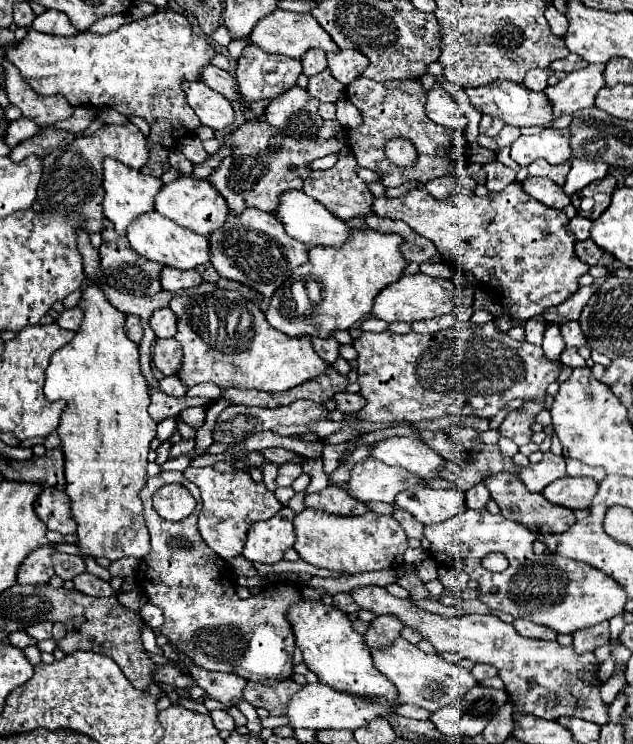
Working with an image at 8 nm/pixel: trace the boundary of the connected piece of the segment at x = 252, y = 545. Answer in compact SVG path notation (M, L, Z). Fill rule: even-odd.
M282 507L278 515L266 521L256 521L248 529L248 539L242 555L248 561L274 565L284 557L284 551L294 545L294 511Z

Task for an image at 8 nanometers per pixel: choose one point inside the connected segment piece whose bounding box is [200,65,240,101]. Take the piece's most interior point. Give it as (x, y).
(219, 80)

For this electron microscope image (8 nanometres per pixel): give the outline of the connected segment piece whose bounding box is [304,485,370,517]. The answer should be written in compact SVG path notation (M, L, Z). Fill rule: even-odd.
M328 485L326 489L318 491L318 493L310 493L304 499L308 509L318 509L324 513L332 513L332 515L364 515L368 513L368 505L358 503L356 499L350 499L350 495L346 495L344 489L340 487L332 487Z

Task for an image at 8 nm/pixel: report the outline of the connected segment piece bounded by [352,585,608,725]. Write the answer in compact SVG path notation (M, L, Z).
M358 587L352 591L352 597L360 605L360 609L368 609L376 615L390 613L400 617L406 627L416 629L422 639L430 641L438 653L452 651L466 659L472 659L474 663L494 665L504 681L514 711L518 713L530 713L542 719L574 715L598 725L604 725L608 721L608 705L604 705L604 701L600 699L600 681L596 677L598 661L594 653L574 655L572 647L562 647L556 641L522 637L510 623L504 623L494 615L442 617L414 605L410 599L398 599L390 595L384 587Z

